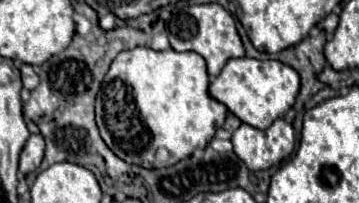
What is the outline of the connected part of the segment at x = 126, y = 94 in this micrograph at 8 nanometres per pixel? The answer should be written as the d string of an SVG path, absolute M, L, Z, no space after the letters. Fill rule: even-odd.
M136 47L122 51L112 61L96 97L96 111L100 135L112 153L124 157L126 163L160 169L192 155L198 147L204 149L212 141L216 129L222 127L228 107L208 95L208 73L202 55L194 51L178 53L174 49L154 51ZM158 149L168 151L166 161L156 161Z

